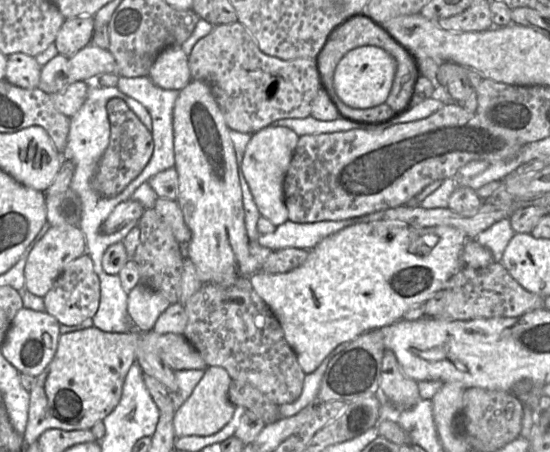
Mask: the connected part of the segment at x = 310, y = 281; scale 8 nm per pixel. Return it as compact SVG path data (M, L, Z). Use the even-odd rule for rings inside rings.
M397 220L356 223L324 238L313 249L309 250L307 259L299 267L281 274L268 274L258 271L251 275L249 280L255 292L279 321L285 339L296 353L298 363L303 372L310 374L319 367L322 361L339 344L350 343L364 333L389 326L403 319L404 314L412 307L426 303L437 291L444 289L449 279L463 267L461 252L466 240L465 233L451 226L414 227Z

